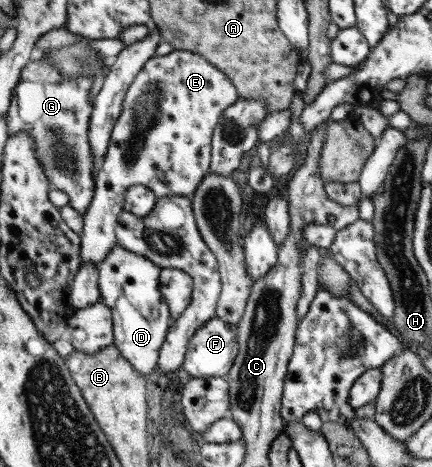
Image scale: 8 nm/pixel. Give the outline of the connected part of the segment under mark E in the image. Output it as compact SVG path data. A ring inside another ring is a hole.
M174 50L168 55L158 56L153 55L148 62L139 70L139 73L134 77L130 83L129 89L125 94L123 100L123 109L120 116L117 118L113 126L109 145L106 154L102 158L102 162L95 172L95 195L92 202L83 215L83 230L80 235L80 260L82 264L100 264L104 258L110 253L110 250L116 246L116 236L114 228L116 228L119 214L123 211L123 204L125 199L126 190L134 185L142 185L149 188L158 198L169 197L170 195L186 195L192 196L193 192L198 188L200 182L205 177L205 174L210 172L211 165L211 138L218 124L218 119L222 116L222 111L226 110L227 106L233 105L238 99L237 88L234 83L223 73L222 70L211 65L203 56L196 53L191 53L187 50Z

